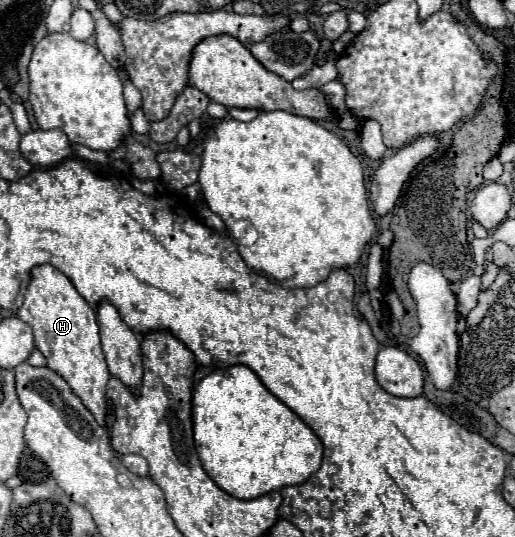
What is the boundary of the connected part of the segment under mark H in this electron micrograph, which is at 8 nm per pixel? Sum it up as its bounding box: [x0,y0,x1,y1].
[16,264,110,426]

